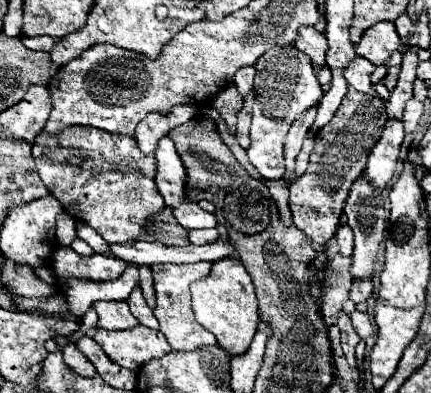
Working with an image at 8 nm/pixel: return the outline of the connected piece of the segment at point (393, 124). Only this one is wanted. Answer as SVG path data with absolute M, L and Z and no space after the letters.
M389 119L381 139L375 143L365 175L371 179L371 185L375 191L383 191L387 181L391 181L397 161L399 161L399 147L403 143L405 131L403 131L403 121L401 119Z

